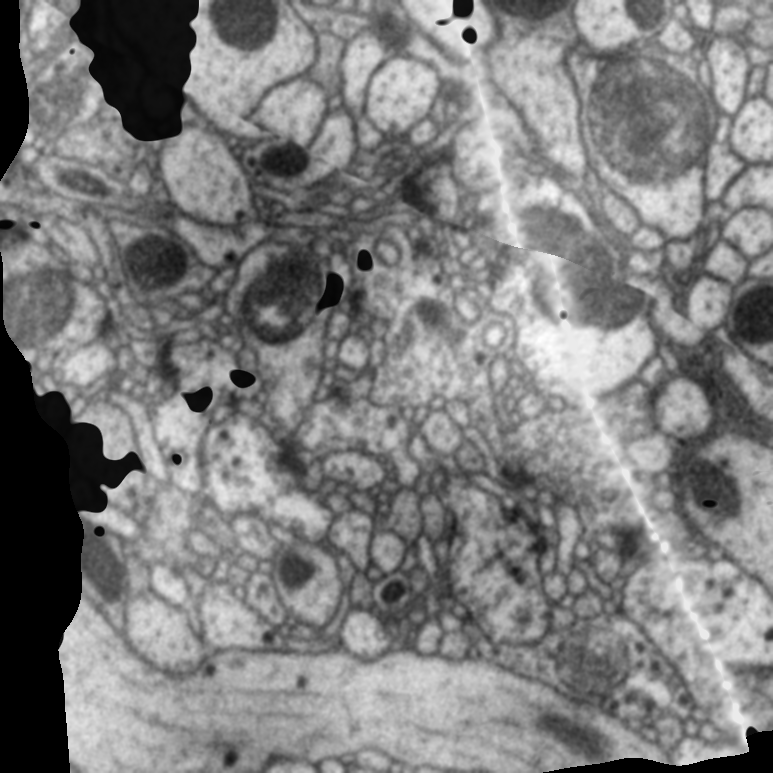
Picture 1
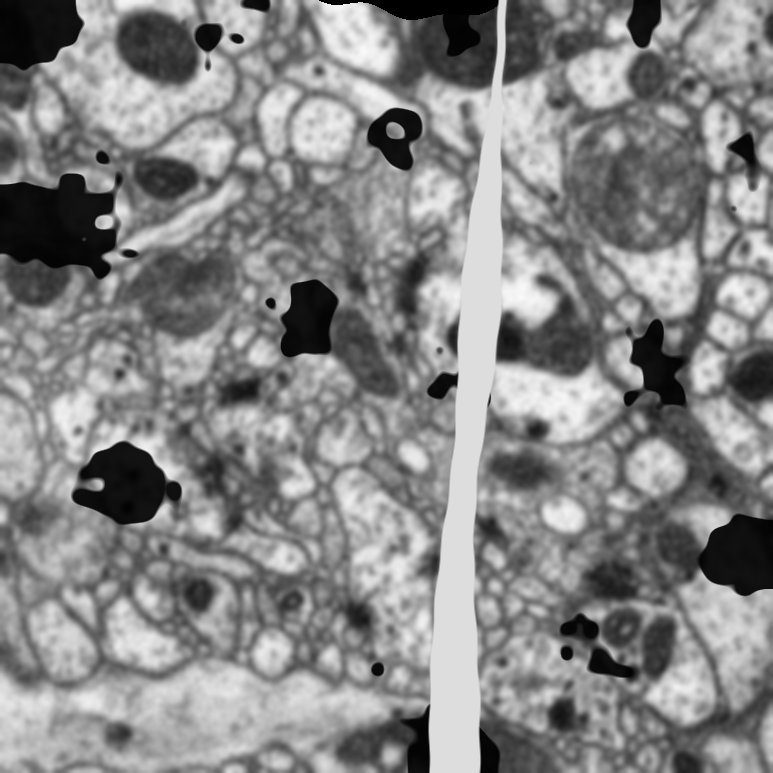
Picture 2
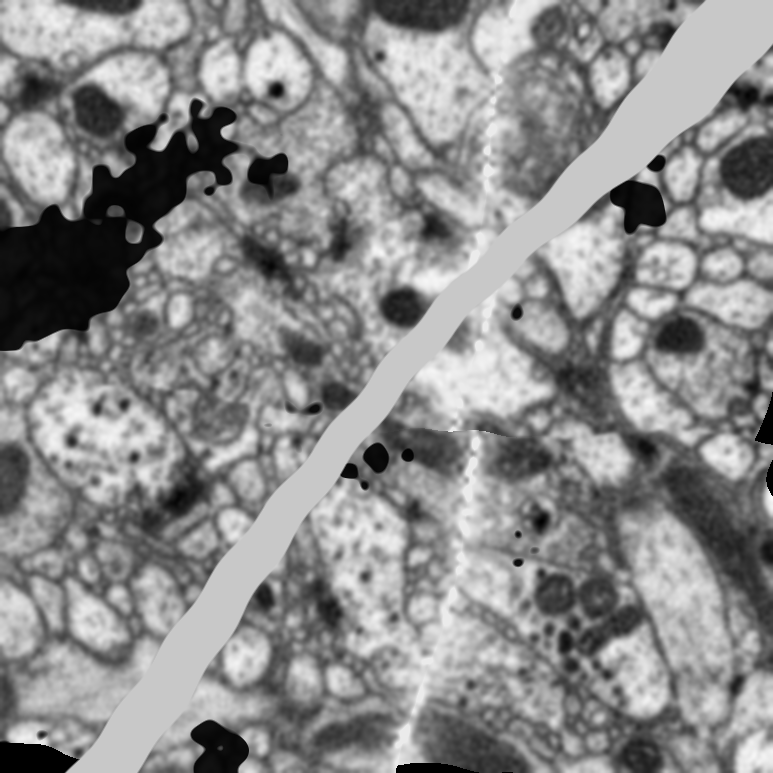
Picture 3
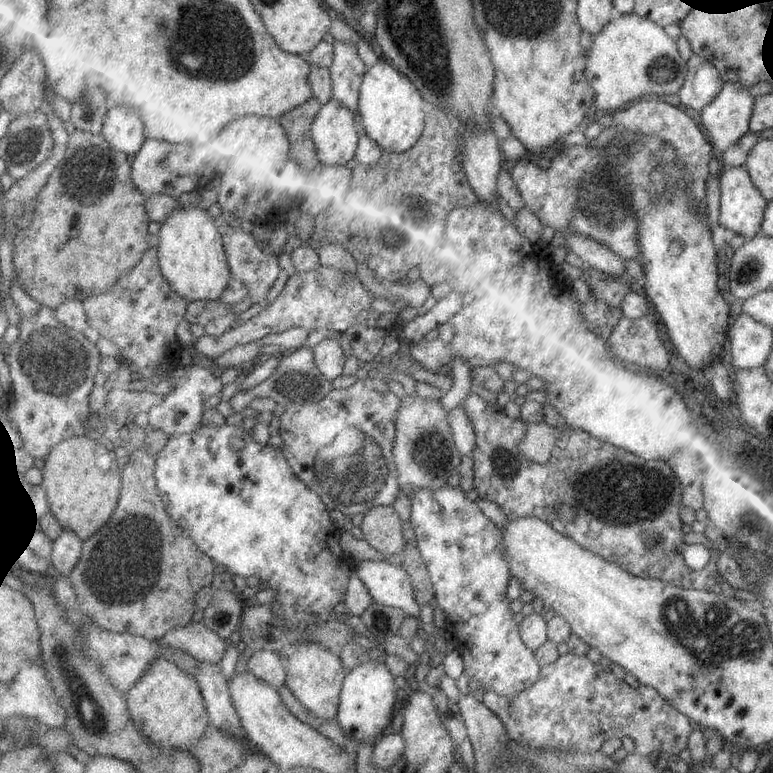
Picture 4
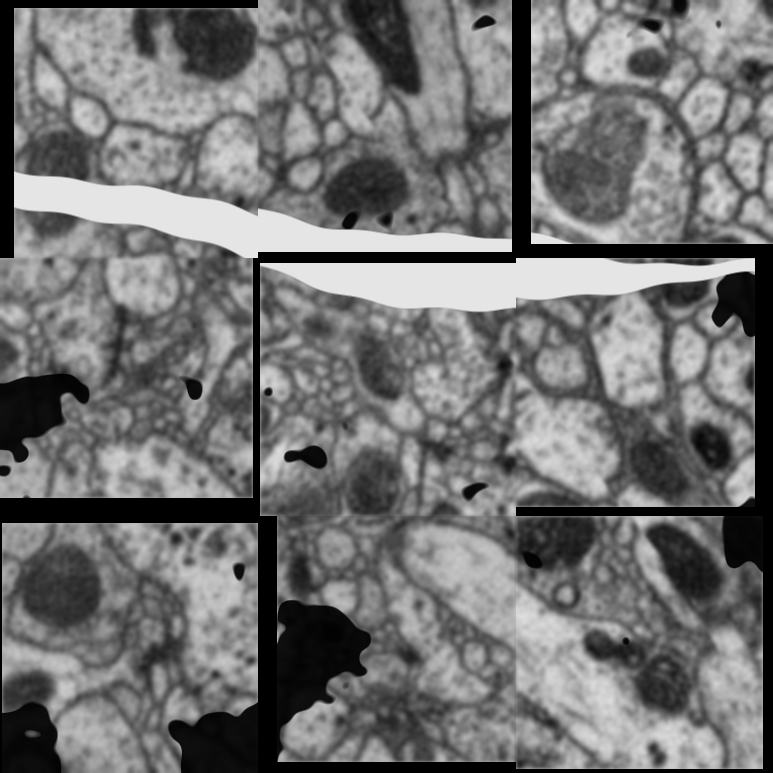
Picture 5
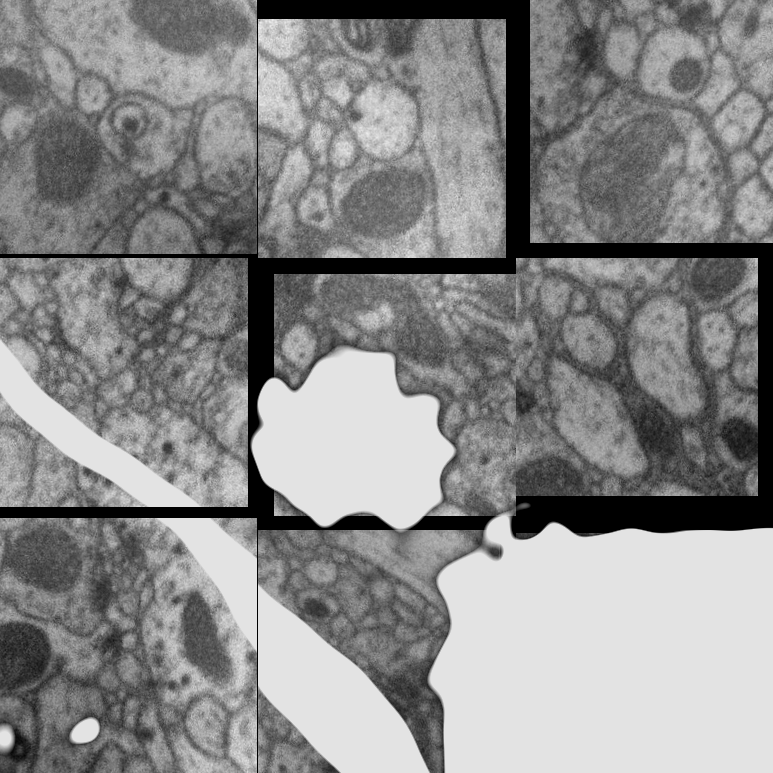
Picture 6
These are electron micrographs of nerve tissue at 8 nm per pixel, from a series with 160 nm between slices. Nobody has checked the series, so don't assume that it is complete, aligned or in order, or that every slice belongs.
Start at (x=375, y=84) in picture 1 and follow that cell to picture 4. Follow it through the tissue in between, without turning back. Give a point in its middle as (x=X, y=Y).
(x=394, y=112)

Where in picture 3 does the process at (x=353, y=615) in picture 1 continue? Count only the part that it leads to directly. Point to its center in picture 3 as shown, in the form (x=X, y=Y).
(x=248, y=657)

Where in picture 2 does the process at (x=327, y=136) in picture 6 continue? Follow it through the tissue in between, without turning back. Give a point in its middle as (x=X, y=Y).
(x=291, y=12)

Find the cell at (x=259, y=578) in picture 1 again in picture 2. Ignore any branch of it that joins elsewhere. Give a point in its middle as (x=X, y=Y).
(x=159, y=602)

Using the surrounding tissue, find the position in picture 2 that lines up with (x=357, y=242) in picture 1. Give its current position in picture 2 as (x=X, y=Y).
(x=272, y=244)

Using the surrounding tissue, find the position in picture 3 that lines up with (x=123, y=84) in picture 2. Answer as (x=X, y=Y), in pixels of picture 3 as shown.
(x=61, y=9)

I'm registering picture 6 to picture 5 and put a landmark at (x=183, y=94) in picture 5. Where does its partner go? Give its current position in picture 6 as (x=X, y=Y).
(x=185, y=71)

